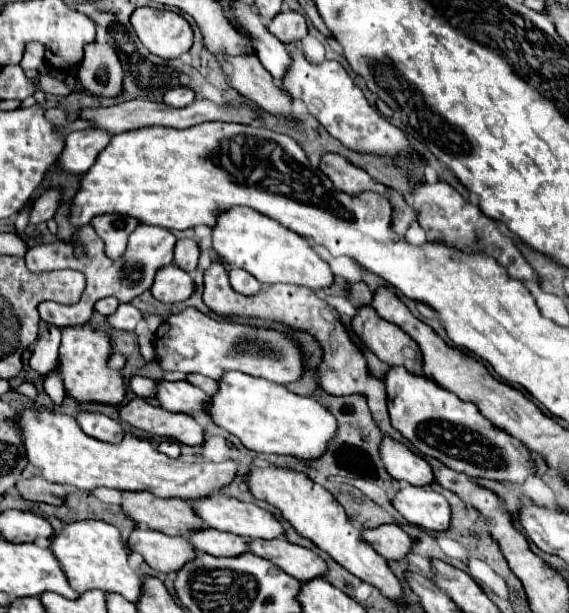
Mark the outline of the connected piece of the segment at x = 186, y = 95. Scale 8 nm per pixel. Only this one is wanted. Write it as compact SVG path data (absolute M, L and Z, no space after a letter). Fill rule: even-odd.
M179 87L179 89L171 89L165 93L163 101L171 107L187 107L191 101L195 99L195 93L189 87Z

